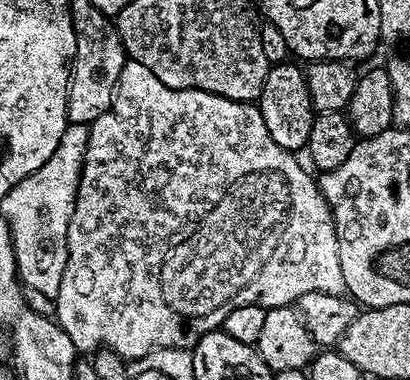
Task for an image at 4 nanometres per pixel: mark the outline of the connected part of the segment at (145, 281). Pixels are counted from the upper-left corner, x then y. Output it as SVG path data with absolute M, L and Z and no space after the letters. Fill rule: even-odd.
M128 58L126 65L121 69L121 77L115 86L115 99L112 101L110 109L105 113L101 113L101 117L97 117L95 122L90 124L89 127L89 141L85 149L83 168L79 174L79 188L77 189L77 197L73 205L73 213L69 217L67 264L65 265L65 273L61 277L61 289L54 299L56 305L54 318L63 331L69 333L69 341L73 341L76 352L83 353L83 351L88 351L88 353L94 353L104 347L106 350L117 353L124 361L130 361L145 357L149 352L156 351L162 347L191 349L194 348L195 342L199 340L199 336L222 328L225 317L229 317L229 313L233 313L233 309L241 309L241 305L253 305L255 303L258 307L270 309L298 304L299 299L307 293L343 295L347 290L347 286L345 285L345 277L341 277L341 253L337 253L337 233L335 232L335 222L331 216L331 210L325 201L325 197L320 193L318 182L313 178L312 172L306 166L303 168L295 159L298 158L292 152L281 149L281 145L277 145L277 141L273 141L273 137L269 137L269 129L265 129L265 117L261 117L259 108L254 102L226 99L208 91L197 91L194 89L173 91L161 81L157 81L157 77L153 77L153 73L149 73L149 69L145 69L145 65L141 65L141 61Z

